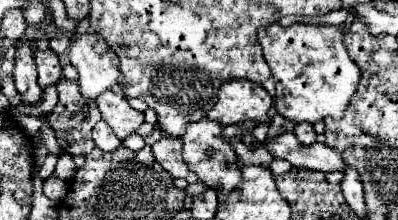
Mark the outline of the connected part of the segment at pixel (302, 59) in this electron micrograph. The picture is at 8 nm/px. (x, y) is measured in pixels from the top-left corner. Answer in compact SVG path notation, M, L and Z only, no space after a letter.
M274 22L272 26L260 28L256 36L276 82L274 106L280 116L310 124L326 116L342 116L360 82L360 70L344 46L342 26L292 24L284 28Z

